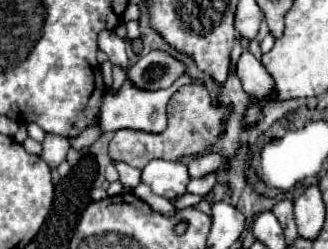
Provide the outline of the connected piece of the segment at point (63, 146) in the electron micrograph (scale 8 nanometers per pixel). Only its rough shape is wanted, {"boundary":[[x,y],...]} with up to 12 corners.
{"boundary":[[47,133],[41,157],[55,169],[69,151],[69,139]]}

